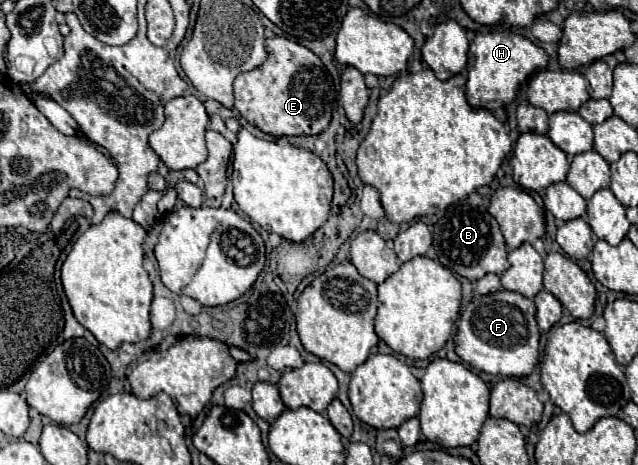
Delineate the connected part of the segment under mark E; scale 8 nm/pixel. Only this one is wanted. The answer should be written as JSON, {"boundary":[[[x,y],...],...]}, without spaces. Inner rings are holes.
{"boundary":[[[271,37],[265,41],[265,47],[269,53],[267,61],[261,67],[257,67],[249,73],[241,73],[235,79],[235,105],[233,107],[251,125],[259,127],[261,131],[265,131],[269,135],[277,135],[277,137],[281,137],[281,135],[317,135],[317,133],[325,131],[331,121],[335,89],[333,89],[333,81],[329,81],[331,77],[327,75],[323,61],[311,49],[299,45],[297,41],[285,39],[285,37]]]}

